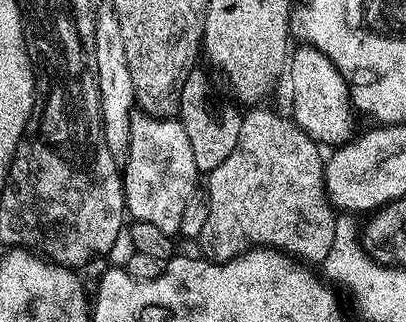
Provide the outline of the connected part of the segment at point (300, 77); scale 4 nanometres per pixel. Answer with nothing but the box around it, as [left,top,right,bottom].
[288,43,356,147]

